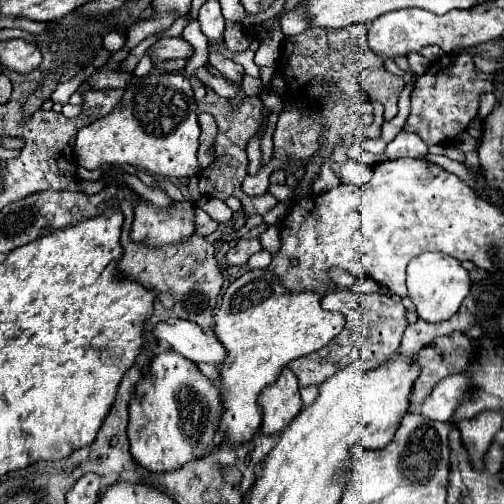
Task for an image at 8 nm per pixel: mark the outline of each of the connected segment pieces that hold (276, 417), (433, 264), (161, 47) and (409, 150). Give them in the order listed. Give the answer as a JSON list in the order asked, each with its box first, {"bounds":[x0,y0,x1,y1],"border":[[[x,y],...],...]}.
[{"bounds":[260,366,302,434],"border":[[[284,366],[276,382],[262,392],[260,406],[264,412],[262,430],[266,434],[280,432],[300,412],[302,400],[300,400],[298,378],[288,366]]]},{"bounds":[408,252,472,324],"border":[[[426,252],[408,264],[408,294],[410,300],[416,304],[418,316],[426,322],[436,324],[452,318],[458,312],[462,300],[470,294],[470,288],[472,288],[472,280],[468,270],[462,268],[460,260],[448,254]]]},{"bounds":[148,38,194,62],"border":[[[162,38],[148,50],[148,56],[152,60],[160,60],[160,62],[172,60],[172,58],[186,58],[188,60],[194,56],[194,48],[184,38]]]},{"bounds":[384,132,428,160],"border":[[[400,132],[384,150],[384,156],[394,160],[394,158],[404,158],[404,156],[410,156],[410,158],[422,158],[424,154],[428,152],[428,146],[412,132]]]}]

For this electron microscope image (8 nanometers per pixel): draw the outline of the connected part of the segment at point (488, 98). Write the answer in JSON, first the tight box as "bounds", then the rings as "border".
{"bounds":[478,92,497,119],"border":[[[485,92],[480,96],[480,110],[478,118],[485,119],[486,116],[493,110],[497,100],[493,92]]]}

